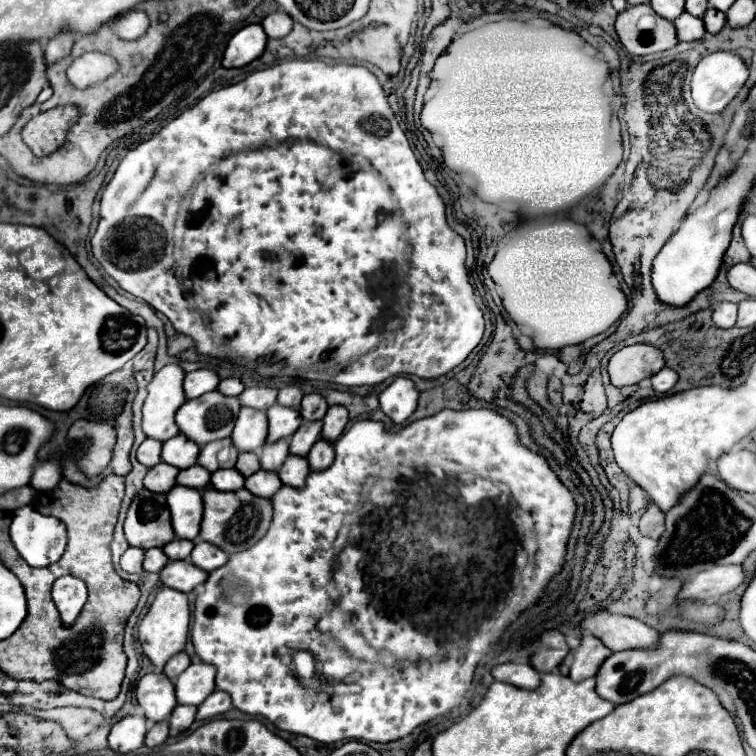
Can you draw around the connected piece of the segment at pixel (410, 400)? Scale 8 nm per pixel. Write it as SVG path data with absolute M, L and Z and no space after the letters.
M400 375L380 393L380 409L394 421L404 423L416 409L418 389L412 379Z

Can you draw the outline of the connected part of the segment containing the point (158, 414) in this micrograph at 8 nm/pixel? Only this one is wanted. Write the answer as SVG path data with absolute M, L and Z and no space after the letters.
M178 363L162 367L148 385L148 397L142 407L142 429L146 437L168 441L178 433L174 415L186 401L184 395L184 369Z

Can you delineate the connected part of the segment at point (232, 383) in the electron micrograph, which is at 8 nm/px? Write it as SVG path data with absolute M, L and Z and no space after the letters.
M226 377L226 379L220 381L218 389L220 389L220 393L224 393L224 395L236 397L236 395L240 395L240 393L244 391L244 383L242 383L238 377Z

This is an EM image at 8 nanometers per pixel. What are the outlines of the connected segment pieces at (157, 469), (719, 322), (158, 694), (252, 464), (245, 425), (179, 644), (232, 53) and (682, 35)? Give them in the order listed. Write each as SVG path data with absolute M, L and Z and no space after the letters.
M160 461L158 465L154 465L146 477L144 477L144 485L150 489L150 491L160 491L160 493L168 493L170 487L176 485L176 467Z
M718 303L718 305L714 305L714 309L712 309L714 325L722 327L722 329L734 327L736 325L736 311L738 311L736 303Z
M148 673L138 681L136 687L138 705L144 709L146 719L152 723L168 719L178 705L174 695L174 683L164 673Z
M240 453L236 467L240 469L240 473L244 477L248 477L248 475L252 475L252 473L256 473L260 469L260 461L258 461L256 453Z
M242 407L236 419L232 441L238 451L254 451L266 443L268 437L268 419L264 411L256 411L252 407Z
M162 587L156 593L154 603L150 605L148 613L144 615L144 619L140 621L140 627L138 627L138 639L142 643L142 649L148 655L148 659L154 663L156 671L162 671L166 661L184 649L184 645L188 641L188 625L190 625L188 597L180 591L172 591L170 587Z
M252 23L242 27L238 33L232 35L232 39L226 45L222 67L244 67L250 61L258 59L264 53L264 47L268 43L268 37L260 23Z
M682 13L680 19L674 21L674 25L676 25L680 41L698 41L706 35L706 27L704 27L702 19L692 17L690 13Z

